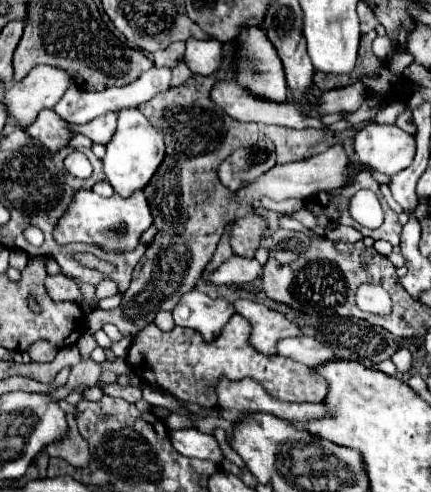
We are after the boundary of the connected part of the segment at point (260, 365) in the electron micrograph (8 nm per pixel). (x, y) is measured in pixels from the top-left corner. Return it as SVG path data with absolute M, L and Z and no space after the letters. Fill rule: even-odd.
M235 314L235 318L231 318L223 328L223 334L211 344L203 342L201 334L195 330L175 326L171 332L161 332L155 324L149 324L133 340L129 348L129 362L133 364L137 376L141 376L147 384L161 388L179 400L197 402L207 408L217 406L215 384L221 378L231 382L253 378L261 382L269 394L285 402L321 402L327 396L327 382L325 378L319 378L313 368L285 356L267 358L249 344L249 336L251 324L241 314Z

